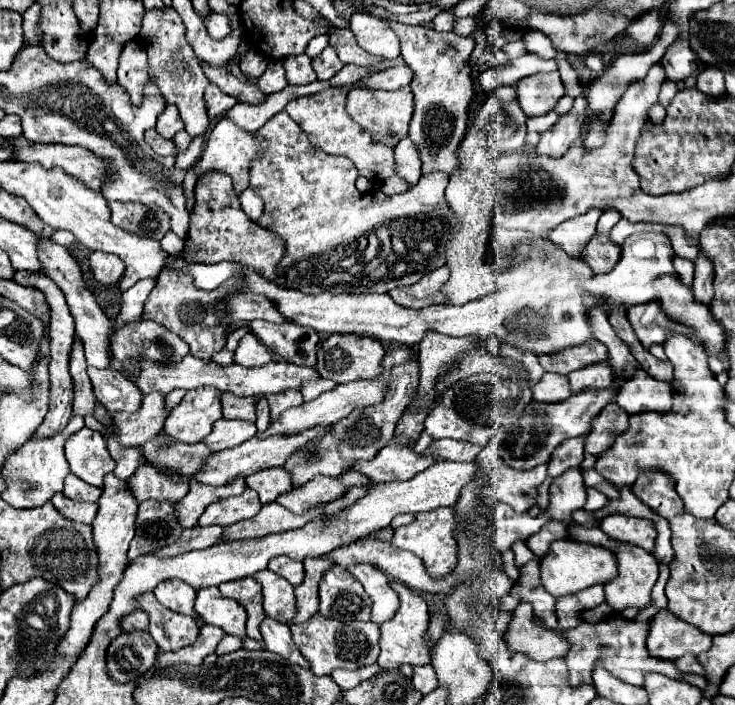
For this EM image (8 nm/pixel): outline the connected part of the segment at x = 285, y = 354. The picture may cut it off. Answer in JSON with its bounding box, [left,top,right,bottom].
[251,320,319,366]

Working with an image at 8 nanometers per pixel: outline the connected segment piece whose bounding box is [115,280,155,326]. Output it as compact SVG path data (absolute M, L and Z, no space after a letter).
M141 280L133 288L121 294L121 312L115 320L115 326L125 326L127 322L135 322L141 318L143 312L143 302L153 290L155 280Z

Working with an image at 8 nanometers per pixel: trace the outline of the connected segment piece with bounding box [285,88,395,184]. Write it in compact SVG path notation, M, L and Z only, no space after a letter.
M325 88L317 94L291 100L285 106L285 110L301 126L301 130L307 134L307 138L313 146L317 146L333 156L347 156L349 160L353 160L353 164L361 176L365 176L373 184L379 184L395 174L393 148L375 144L369 138L369 132L361 130L353 120L349 120L349 114L345 114L345 98L347 98L347 90Z

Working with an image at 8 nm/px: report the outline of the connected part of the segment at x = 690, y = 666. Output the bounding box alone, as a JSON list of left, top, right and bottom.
[675,654,705,674]

